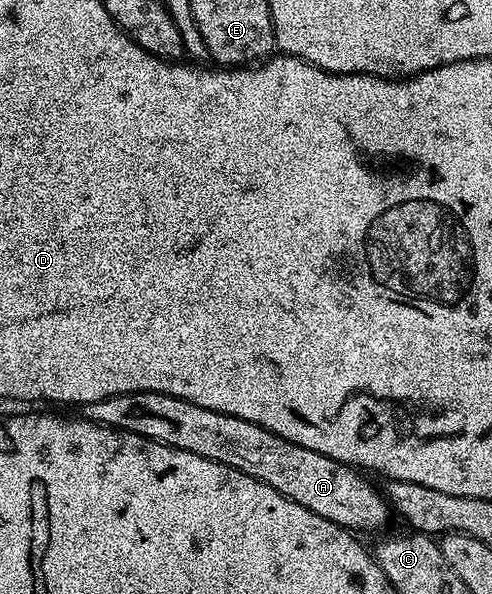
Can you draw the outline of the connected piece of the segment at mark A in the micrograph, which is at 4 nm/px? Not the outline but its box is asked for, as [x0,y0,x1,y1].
[82,392,389,530]

